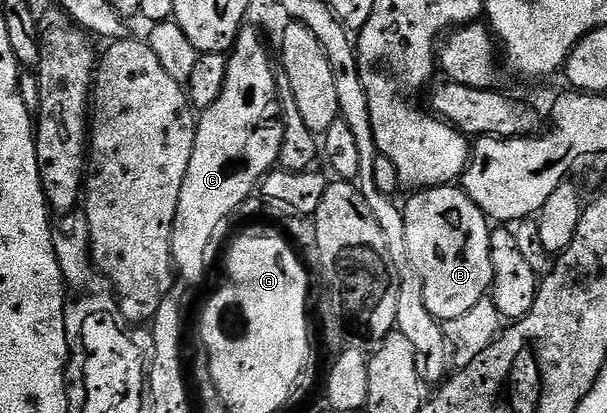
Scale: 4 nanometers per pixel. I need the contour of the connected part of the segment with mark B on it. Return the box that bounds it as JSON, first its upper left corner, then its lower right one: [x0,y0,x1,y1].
[404,185,493,323]

